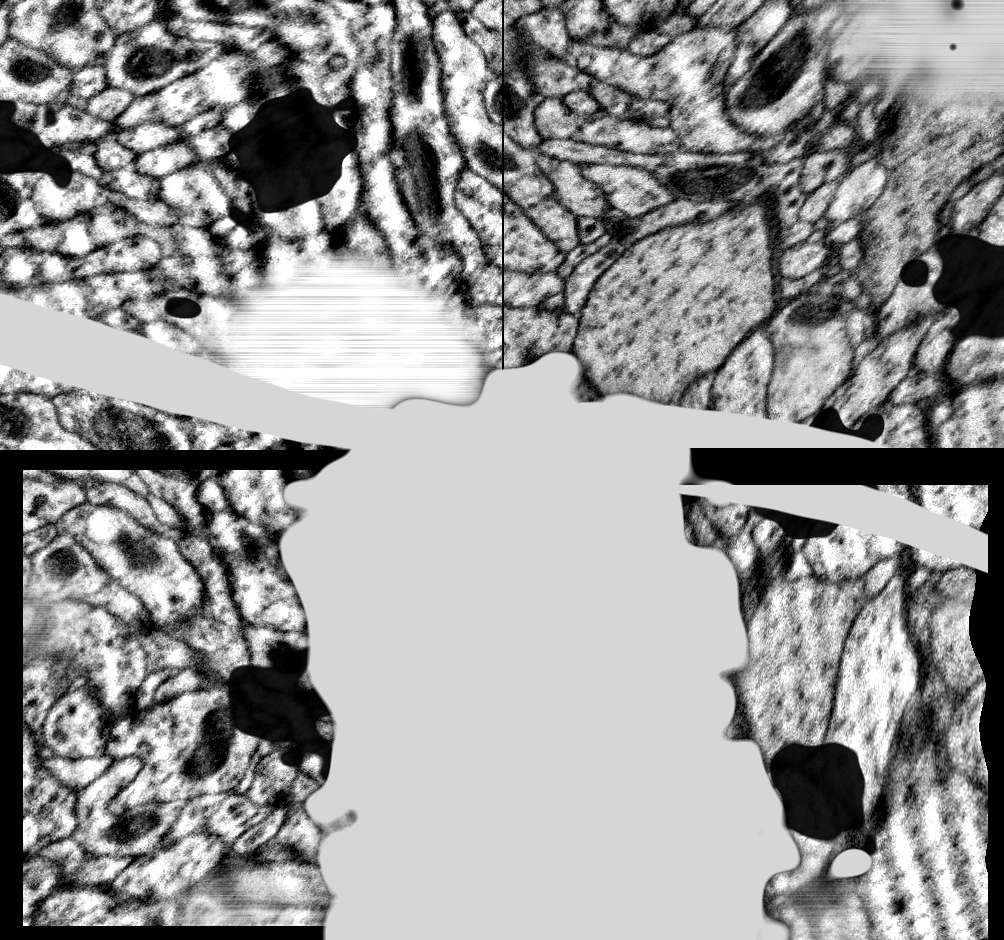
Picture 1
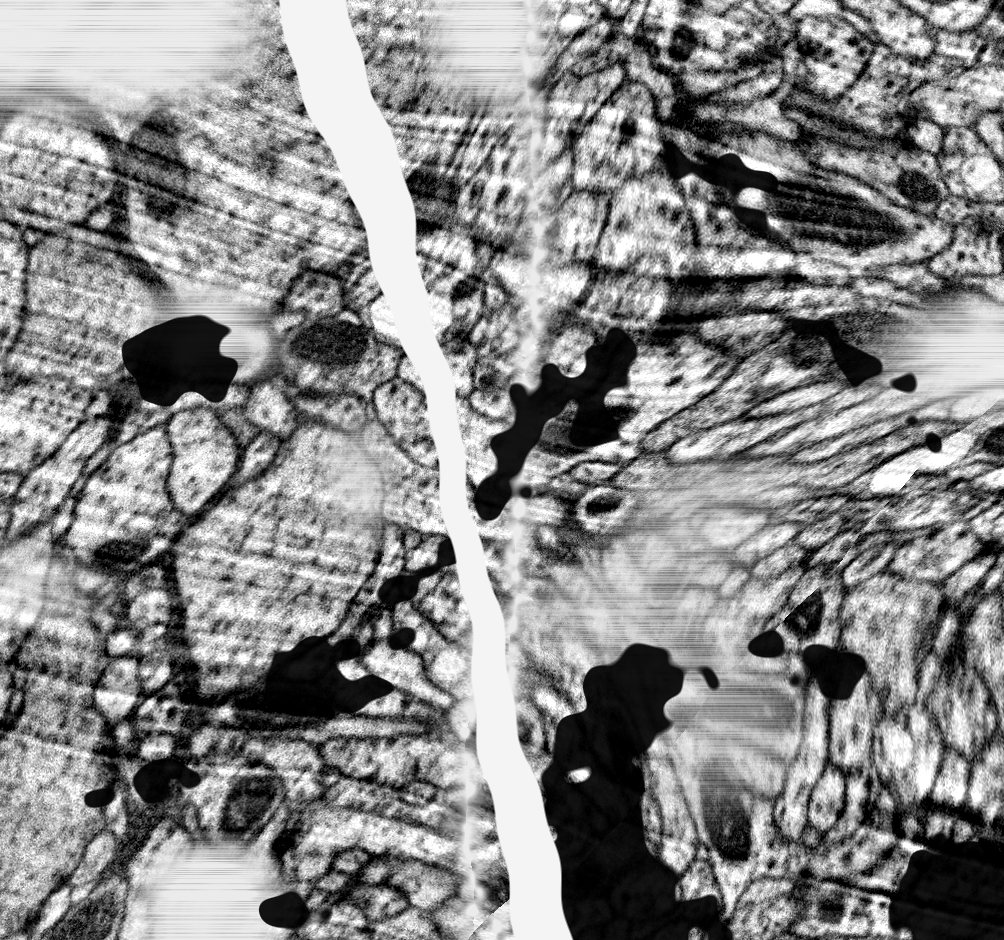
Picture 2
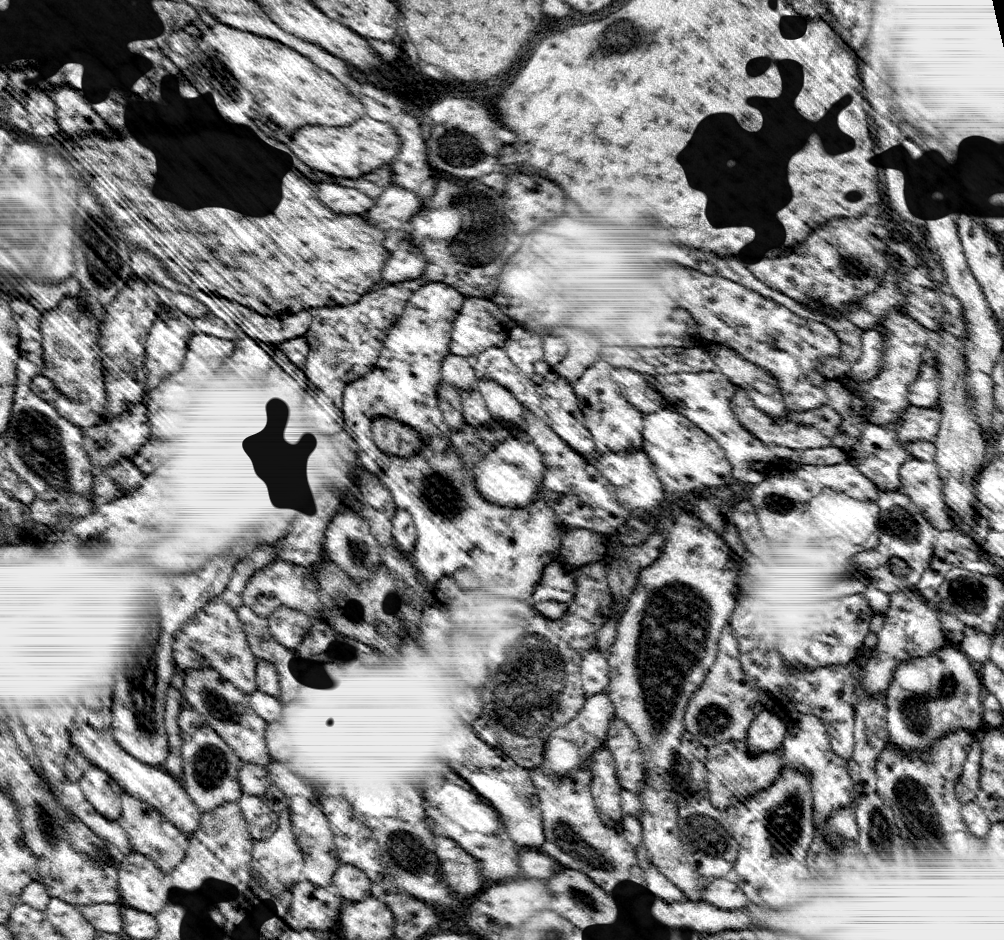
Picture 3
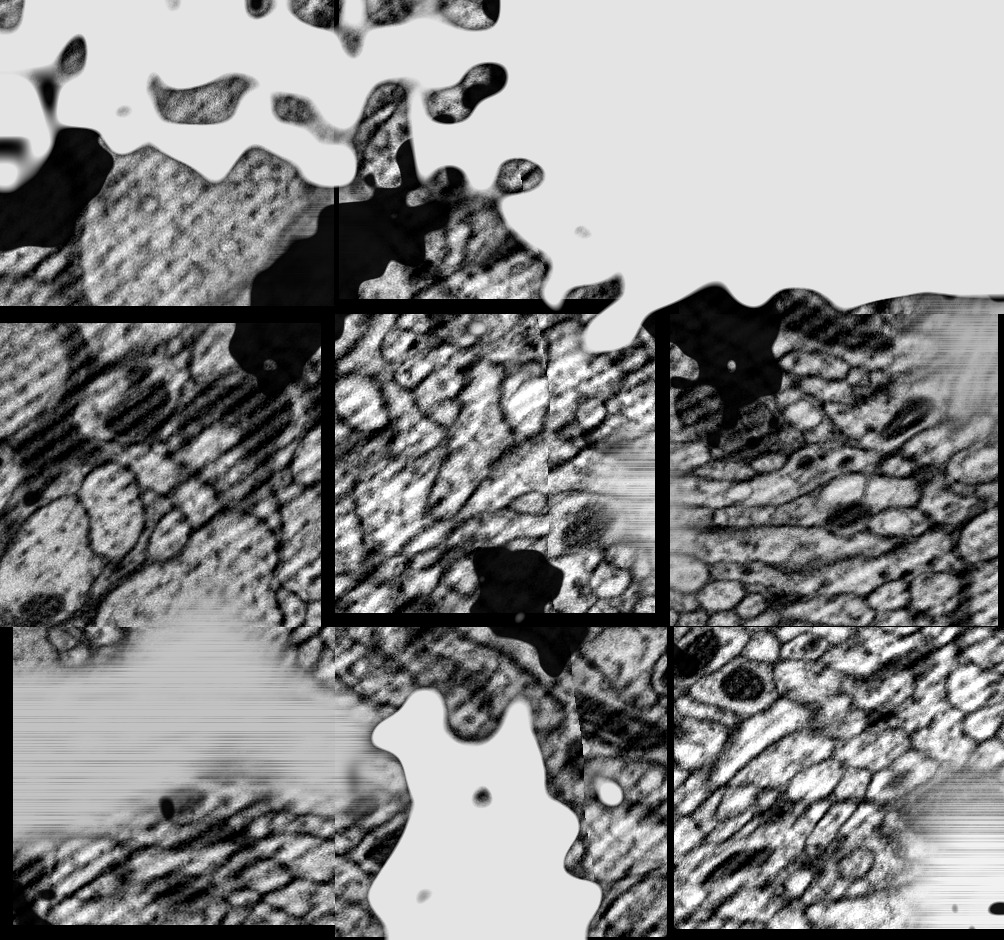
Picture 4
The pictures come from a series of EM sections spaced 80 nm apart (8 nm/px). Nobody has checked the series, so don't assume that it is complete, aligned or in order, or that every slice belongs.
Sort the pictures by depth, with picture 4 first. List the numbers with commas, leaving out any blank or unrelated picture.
4, 3, 2, 1

